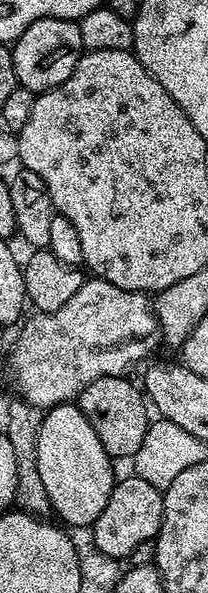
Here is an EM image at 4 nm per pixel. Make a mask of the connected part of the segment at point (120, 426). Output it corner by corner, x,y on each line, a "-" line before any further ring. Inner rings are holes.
111,375
98,377
98,381
90,381
86,389
78,396
80,412
94,425
94,433
98,433
98,441
102,441
102,449
111,455
113,460
120,461
127,457
134,457
142,445
148,432
150,422
149,404
146,396
139,386
136,387
128,377

